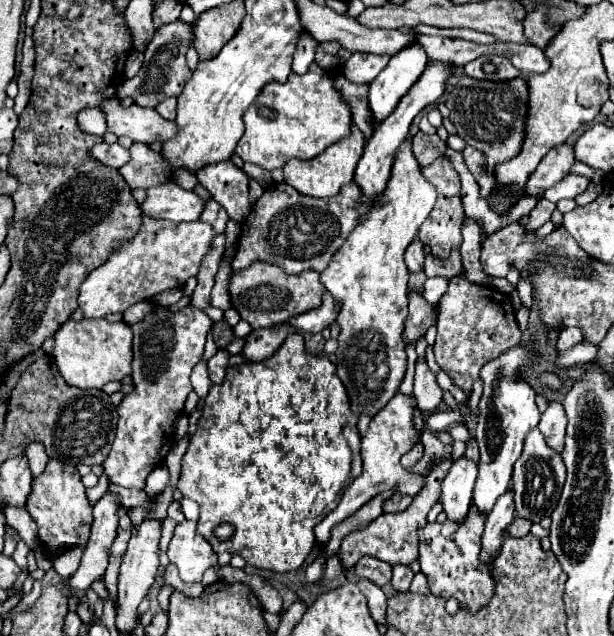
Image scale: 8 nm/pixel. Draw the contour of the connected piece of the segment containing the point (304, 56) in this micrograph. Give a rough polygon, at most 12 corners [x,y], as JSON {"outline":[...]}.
{"outline":[[302,33],[292,71],[308,71],[316,53],[316,39]]}

